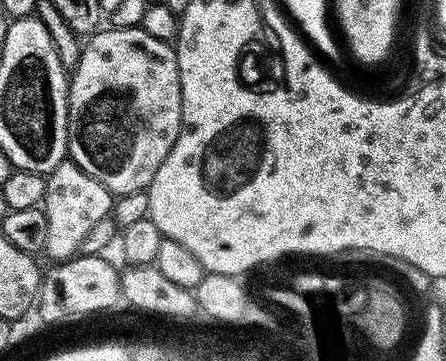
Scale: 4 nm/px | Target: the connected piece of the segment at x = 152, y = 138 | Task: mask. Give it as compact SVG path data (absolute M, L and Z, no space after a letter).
M141 26L132 28L102 28L89 39L90 42L82 46L82 55L79 63L69 75L70 80L70 123L68 124L68 158L69 161L75 162L81 170L88 172L104 188L109 190L111 195L121 196L130 193L140 193L149 187L151 180L160 172L160 164L172 152L176 140L182 131L182 89L180 88L180 68L178 67L178 55L175 47L169 41L162 41L149 35Z

